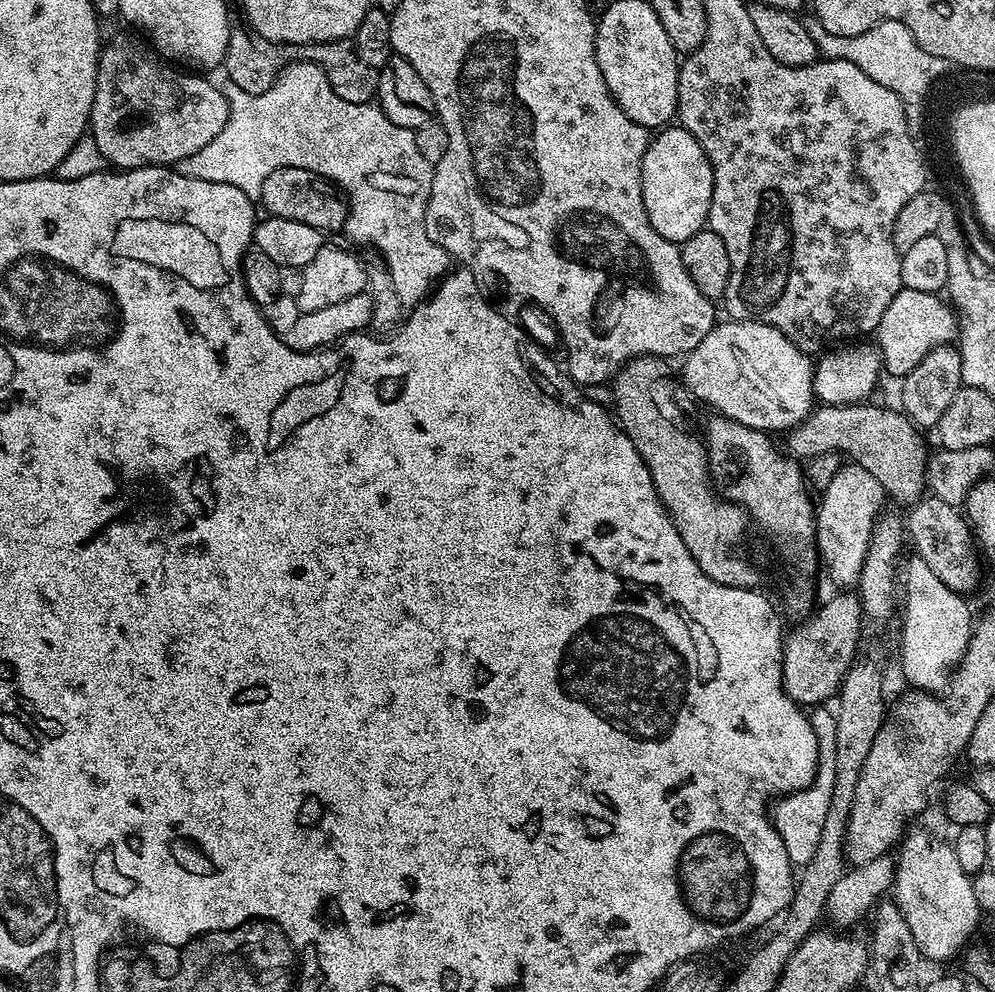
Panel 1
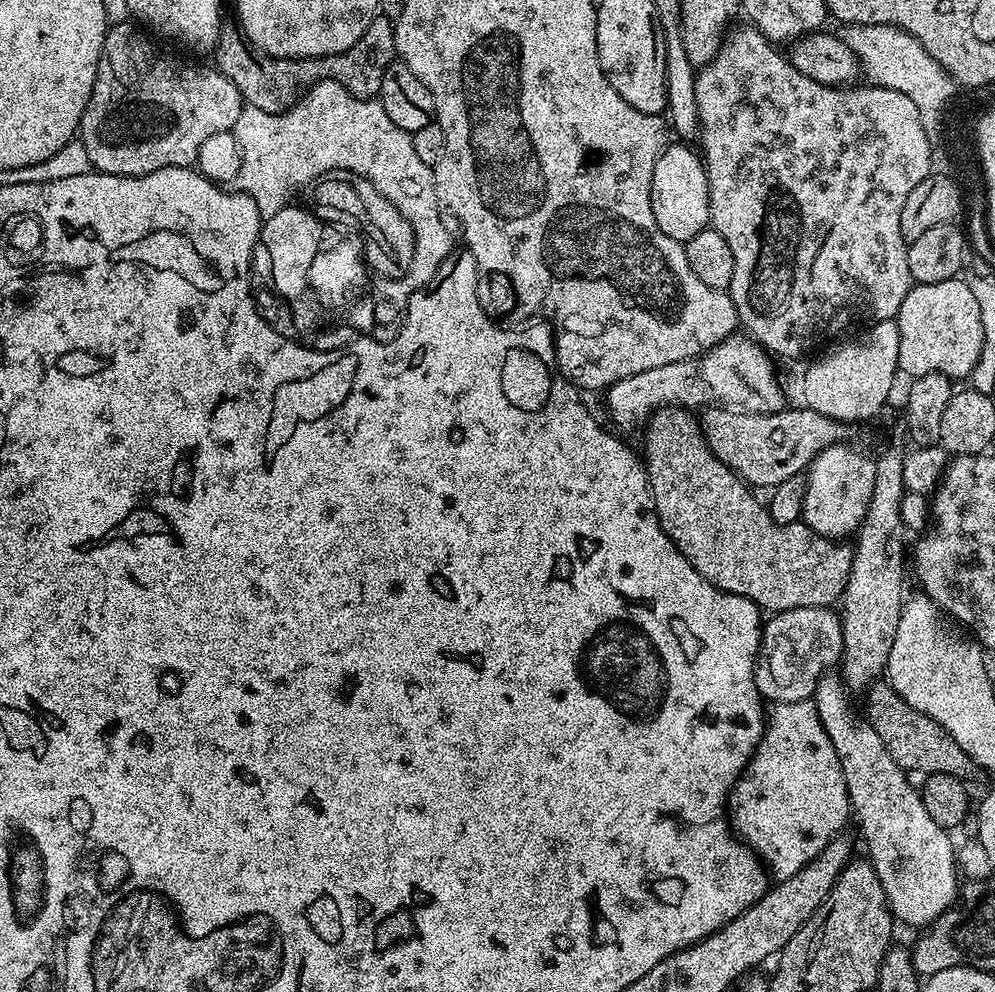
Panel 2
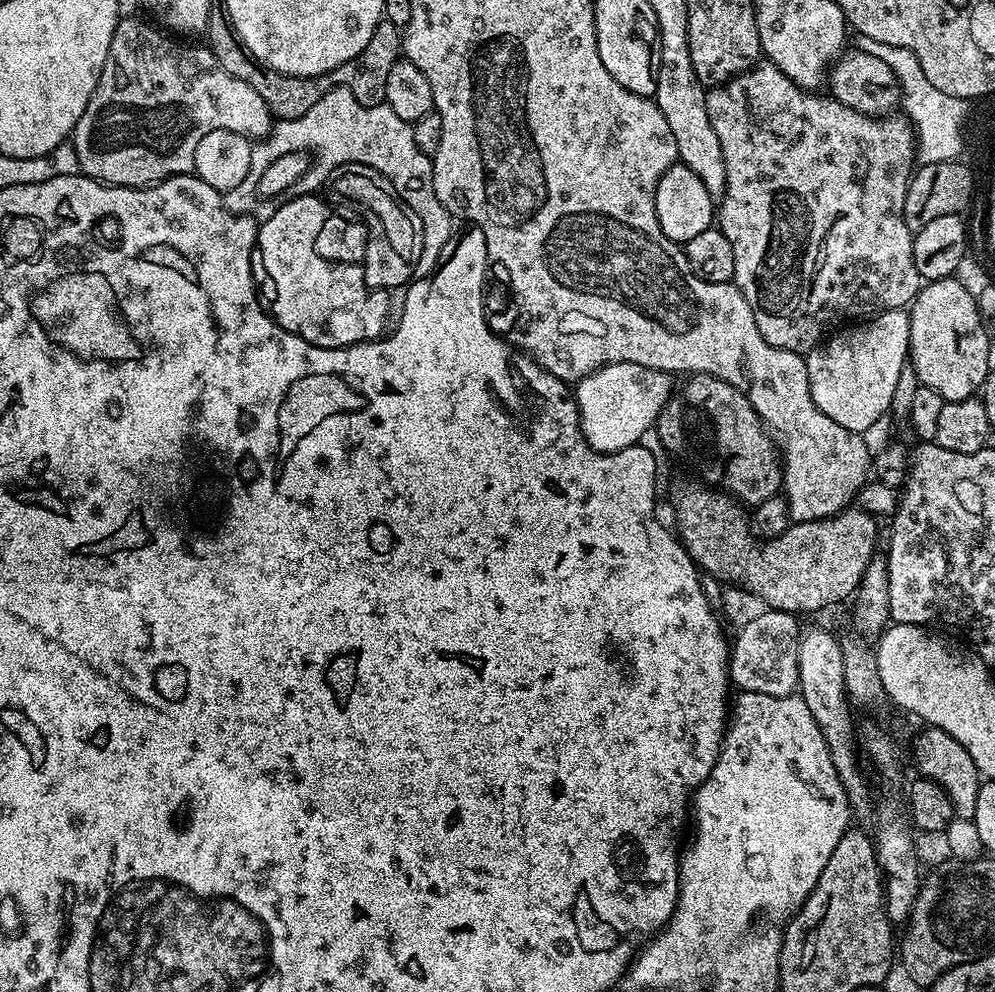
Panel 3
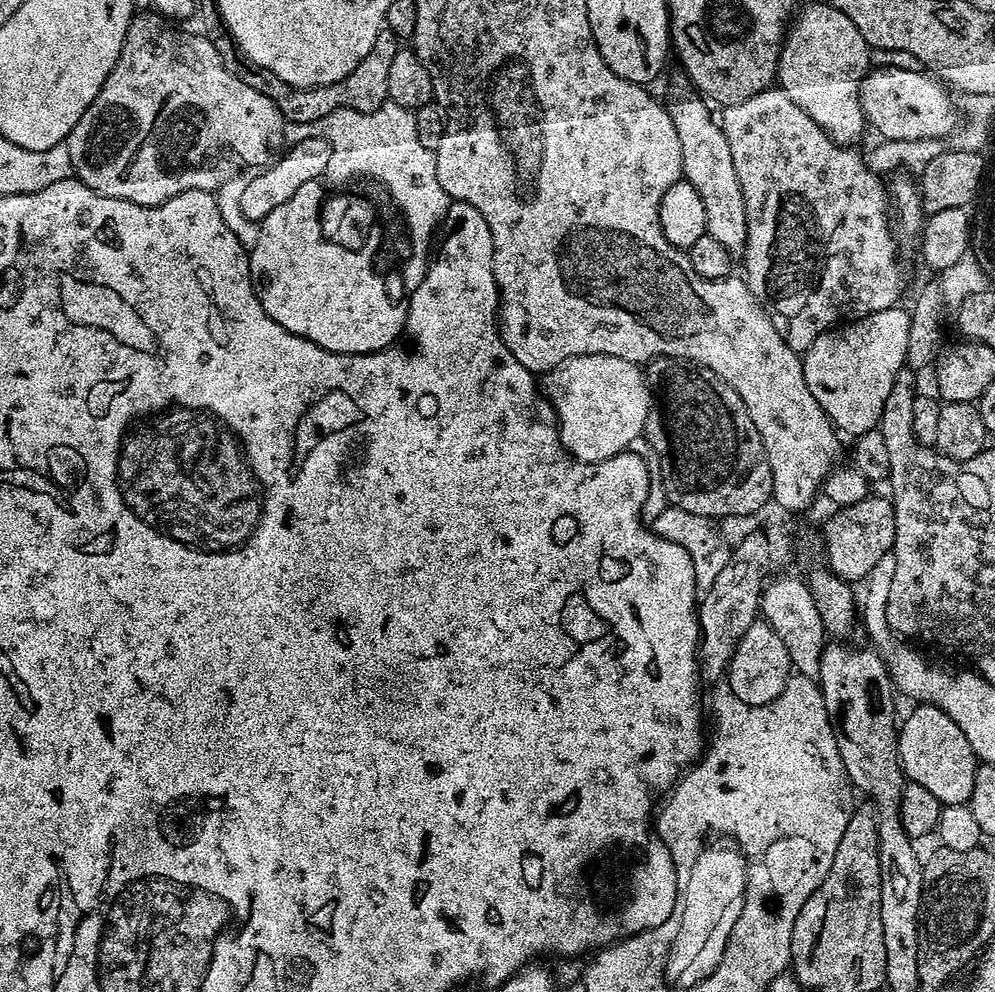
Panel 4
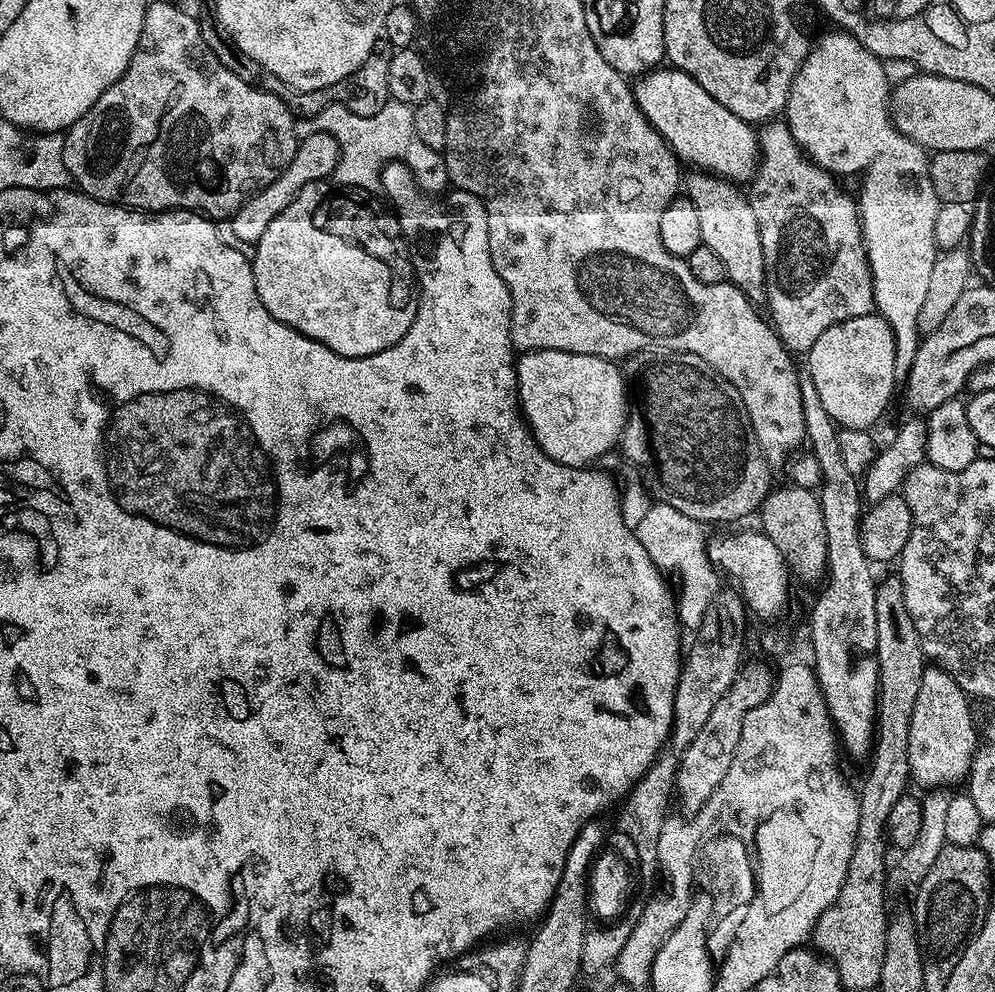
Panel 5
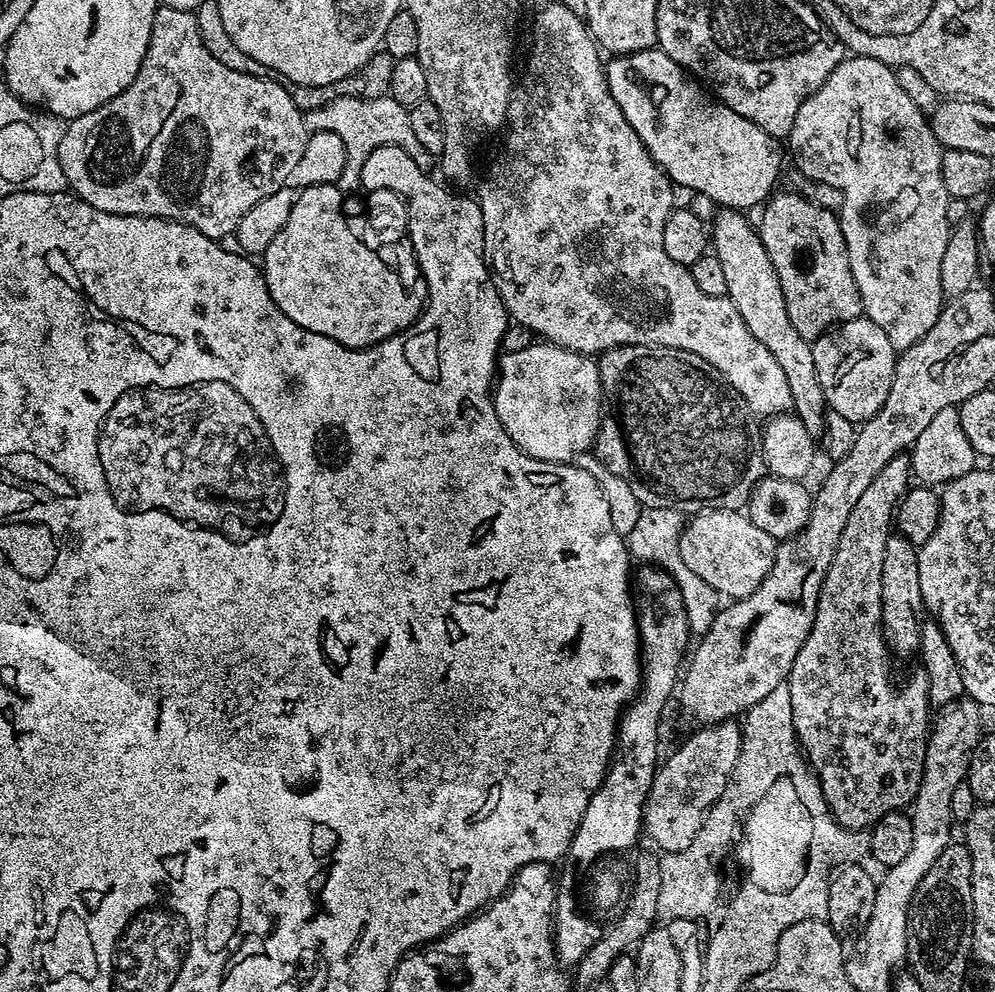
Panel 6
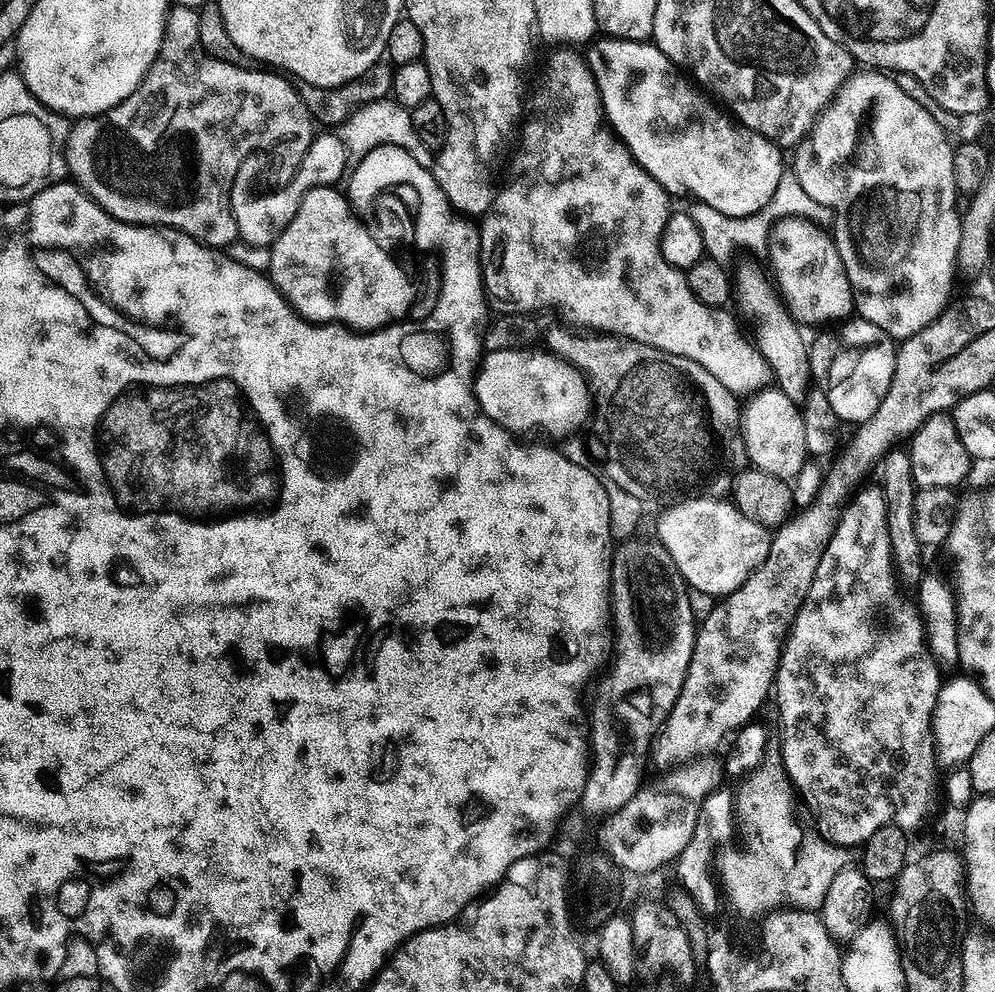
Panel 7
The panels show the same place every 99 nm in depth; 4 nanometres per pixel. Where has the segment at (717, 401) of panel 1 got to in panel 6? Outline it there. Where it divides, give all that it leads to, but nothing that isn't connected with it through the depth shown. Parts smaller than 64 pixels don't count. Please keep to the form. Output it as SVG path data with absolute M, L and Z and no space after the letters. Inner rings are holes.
M547 342L535 343L516 348L513 352L505 351L499 357L498 379L492 393L498 422L502 422L506 434L510 434L510 438L527 456L555 464L572 462L577 453L587 452L595 445L596 432L600 429L600 365L591 355L571 352Z

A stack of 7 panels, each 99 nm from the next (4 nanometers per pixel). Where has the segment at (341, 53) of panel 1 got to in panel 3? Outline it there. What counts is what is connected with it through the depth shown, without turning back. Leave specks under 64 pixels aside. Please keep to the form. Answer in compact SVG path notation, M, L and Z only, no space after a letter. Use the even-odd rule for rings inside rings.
M383 19L380 25L370 34L370 42L366 42L366 50L358 54L350 62L338 66L321 76L287 76L273 68L266 68L263 64L256 63L248 54L248 49L241 44L236 33L231 27L209 27L206 33L207 47L216 55L216 60L222 66L222 70L229 72L234 78L246 82L246 86L252 87L258 93L258 98L266 102L268 111L277 121L302 118L322 94L326 94L335 88L349 88L354 98L362 106L378 106L384 103L386 98L386 78L390 75L390 69L394 62L402 56L402 32L394 26L394 22Z

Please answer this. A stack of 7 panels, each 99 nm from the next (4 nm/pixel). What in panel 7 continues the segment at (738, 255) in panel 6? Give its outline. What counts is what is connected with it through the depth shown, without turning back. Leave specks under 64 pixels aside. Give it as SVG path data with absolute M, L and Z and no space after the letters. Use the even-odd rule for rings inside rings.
M750 280L747 282L746 286L739 291L738 300L739 296L741 302L748 307L749 314L758 316L762 320L758 332L759 340L756 340L756 344L761 358L768 363L768 370L775 387L791 400L803 401L810 389L810 375L813 373L814 364L808 361L810 344L808 348L803 334L800 333L801 325L793 320L792 313L788 311L787 307L778 303L778 296L773 287L771 290L761 281ZM776 300L778 305L776 305Z

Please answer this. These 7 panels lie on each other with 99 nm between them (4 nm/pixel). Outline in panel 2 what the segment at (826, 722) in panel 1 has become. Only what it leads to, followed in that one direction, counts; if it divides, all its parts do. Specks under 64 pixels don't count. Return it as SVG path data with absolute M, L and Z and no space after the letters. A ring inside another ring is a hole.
M812 700L773 703L766 716L764 734L756 745L750 763L754 766L754 771L741 775L740 780L746 786L741 793L748 796L750 804L772 804L772 808L762 810L757 806L754 811L758 814L754 819L748 820L748 824L744 824L744 832L752 836L750 847L766 865L767 871L777 881L789 880L833 840L839 833L836 831L847 822L848 816L850 820L848 791L840 759L818 718L815 703Z

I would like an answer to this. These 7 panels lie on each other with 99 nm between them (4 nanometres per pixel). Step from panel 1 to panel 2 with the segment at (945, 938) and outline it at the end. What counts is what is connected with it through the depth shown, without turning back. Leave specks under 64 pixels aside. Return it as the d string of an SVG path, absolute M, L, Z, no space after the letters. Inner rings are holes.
M825 674L816 683L814 703L818 710L818 718L840 759L848 791L848 802L855 819L856 816L860 819L860 830L864 834L864 844L868 847L867 859L882 882L893 917L899 923L901 920L902 923L916 928L915 930L923 929L933 924L936 917L941 916L943 912L949 911L953 907L952 903L958 900L958 892L956 896L957 849L948 837L951 836L949 829L938 826L938 822L930 818L926 806L922 806L917 785L915 783L912 785L904 769L898 766L898 762L894 762L894 758L890 758L890 750L882 746L882 738L874 734L874 730L867 721L858 720L852 713L852 704L848 701L850 693L844 687L843 679L839 675L832 675Z

